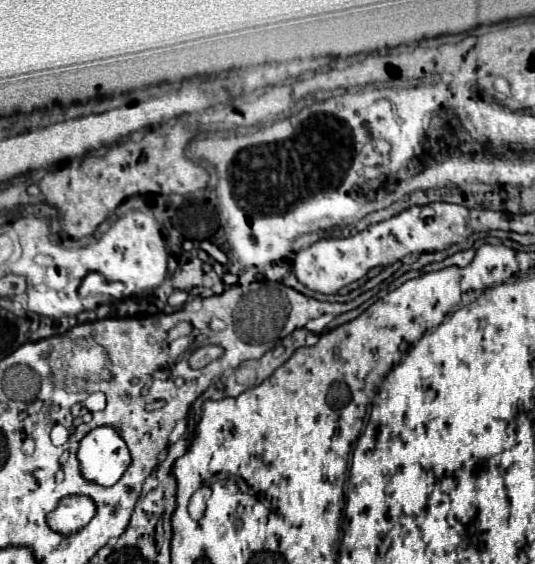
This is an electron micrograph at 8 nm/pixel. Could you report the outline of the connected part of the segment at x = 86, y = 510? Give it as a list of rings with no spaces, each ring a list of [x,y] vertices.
[[[70,496],[58,502],[58,506],[46,516],[46,522],[50,530],[70,536],[80,528],[84,528],[92,516],[94,516],[94,502],[90,502],[90,498]]]

